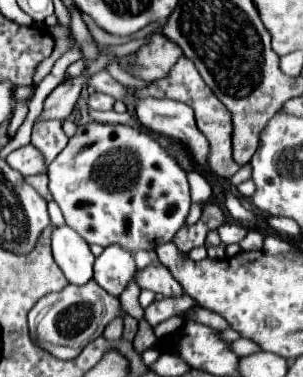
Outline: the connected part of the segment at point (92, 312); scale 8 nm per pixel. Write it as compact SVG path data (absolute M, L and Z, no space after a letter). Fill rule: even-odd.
M89 280L89 284L83 286L69 284L61 292L47 294L33 306L33 310L29 312L29 336L39 348L47 350L55 358L73 360L79 354L79 350L93 338L97 338L115 316L123 317L124 328L128 329L128 340L132 342L138 330L138 321L122 310L115 296L103 292L103 288L95 284L95 280ZM69 346L75 346L77 350L75 352L61 350Z

